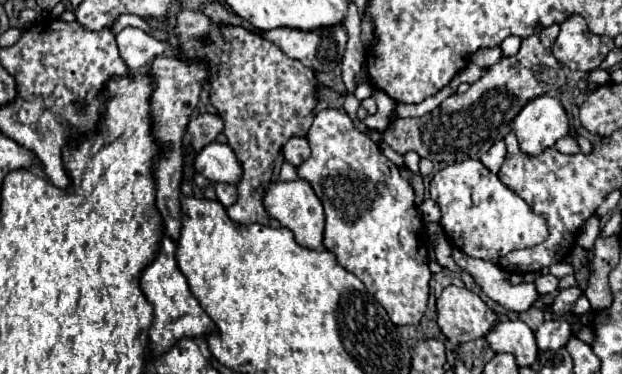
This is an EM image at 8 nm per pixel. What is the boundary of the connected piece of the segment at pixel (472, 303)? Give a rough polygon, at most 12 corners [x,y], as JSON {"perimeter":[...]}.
{"perimeter":[[446,286],[438,324],[454,346],[482,338],[496,312],[468,288]]}

